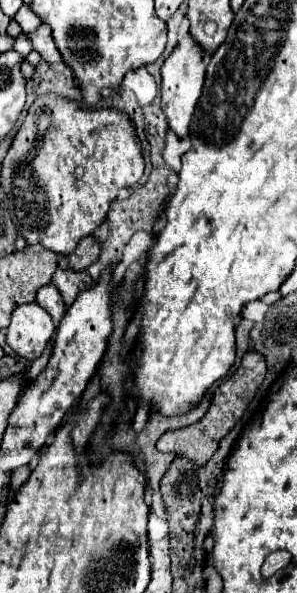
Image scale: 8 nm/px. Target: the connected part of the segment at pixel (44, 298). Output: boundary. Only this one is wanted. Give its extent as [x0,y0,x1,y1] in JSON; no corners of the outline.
[36,283,66,321]

